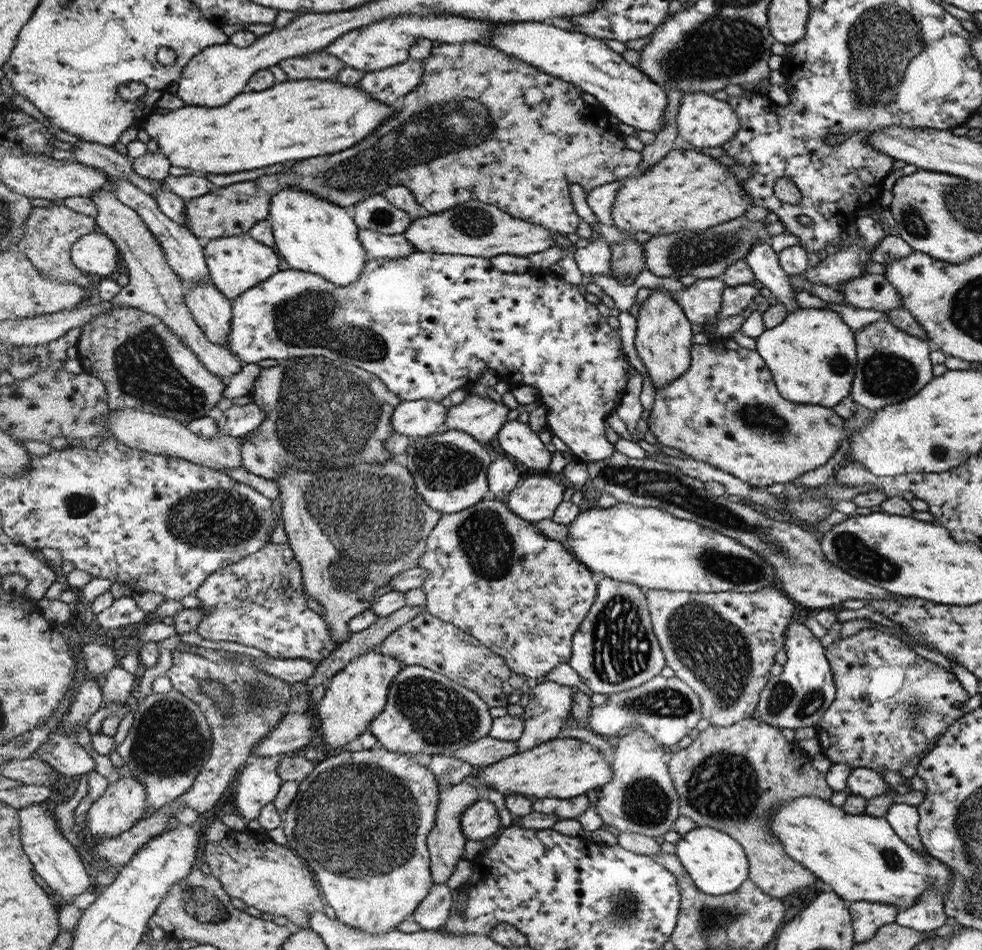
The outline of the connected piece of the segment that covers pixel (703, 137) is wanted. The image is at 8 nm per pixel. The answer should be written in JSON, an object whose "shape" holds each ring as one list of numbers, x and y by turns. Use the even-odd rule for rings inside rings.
{"shape":[[688,93,681,98,678,109,677,133,688,140,696,150,723,147,739,132,741,119,727,101,716,99,708,93]]}

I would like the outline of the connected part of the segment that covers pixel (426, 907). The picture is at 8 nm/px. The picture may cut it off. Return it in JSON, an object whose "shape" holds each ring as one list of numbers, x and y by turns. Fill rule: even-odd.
{"shape":[[433,884,431,892,412,914,413,920,427,931,443,928,448,922,453,904,451,892,452,889,445,884]]}

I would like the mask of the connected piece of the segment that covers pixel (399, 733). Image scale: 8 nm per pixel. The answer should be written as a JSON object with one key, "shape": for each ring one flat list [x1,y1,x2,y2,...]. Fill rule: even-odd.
{"shape":[[420,665,405,666,391,682,387,706,370,724,378,745,392,752,448,755,487,737,494,726,489,706,475,691]]}

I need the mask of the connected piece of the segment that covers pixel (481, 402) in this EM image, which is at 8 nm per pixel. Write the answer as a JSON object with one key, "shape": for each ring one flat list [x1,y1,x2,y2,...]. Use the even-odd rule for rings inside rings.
{"shape":[[475,394,466,396,464,401,458,405,452,405,447,412,444,427,442,430,461,430,471,434,482,444,488,446,488,443,494,438,498,431,504,426,508,420,508,412,510,409,502,402,498,403,489,397,478,397]]}

